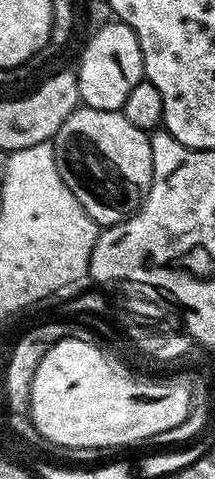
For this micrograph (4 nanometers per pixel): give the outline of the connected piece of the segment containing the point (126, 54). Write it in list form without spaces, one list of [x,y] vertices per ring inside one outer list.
[[[117,20],[91,33],[88,39],[90,43],[83,48],[82,59],[76,65],[79,99],[97,110],[121,111],[124,100],[128,100],[128,92],[144,78],[140,40],[136,40],[132,28]]]

